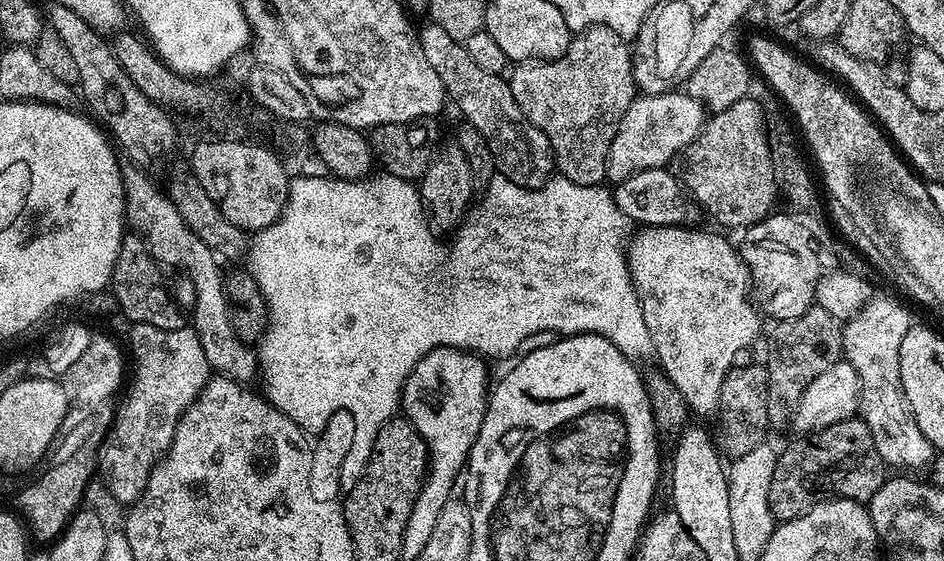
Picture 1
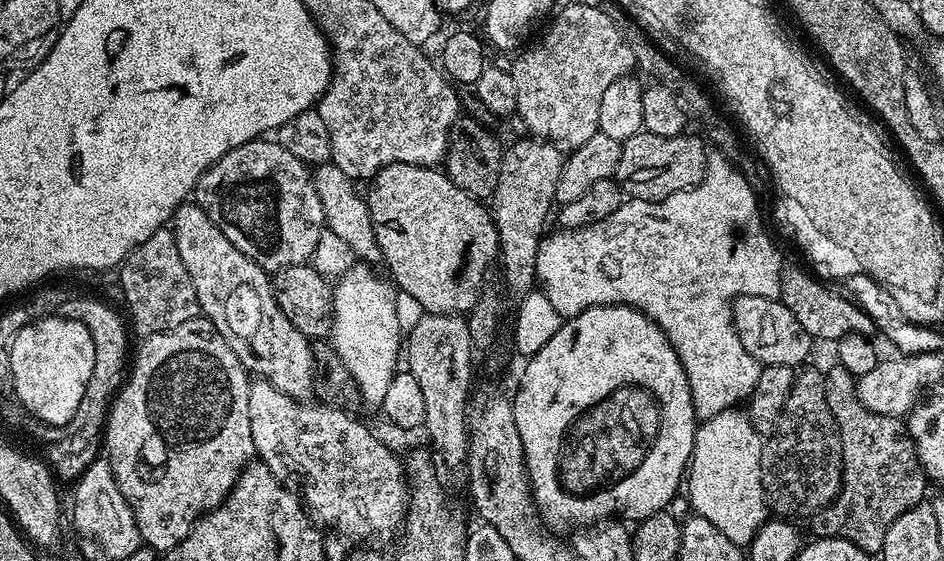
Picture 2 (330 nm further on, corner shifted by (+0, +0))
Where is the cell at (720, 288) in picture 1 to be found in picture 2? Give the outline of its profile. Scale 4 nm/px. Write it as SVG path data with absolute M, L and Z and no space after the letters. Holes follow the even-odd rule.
M759 295L738 296L732 301L732 322L736 325L742 346L746 346L748 353L759 360L761 365L803 365L814 347L812 336L802 330L802 322L798 322L798 318L794 318L794 314L790 314L790 310L780 300Z

